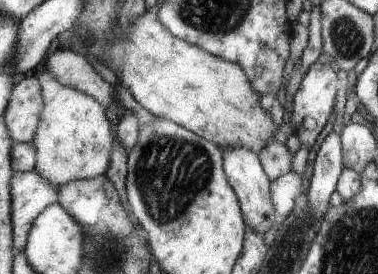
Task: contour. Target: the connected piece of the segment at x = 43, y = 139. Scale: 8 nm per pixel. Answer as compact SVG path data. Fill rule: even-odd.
M39 69L36 73L44 97L40 126L35 140L35 172L47 180L59 193L63 186L76 180L89 180L108 172L113 149L113 131L109 126L106 107L92 95L63 86L53 74Z

